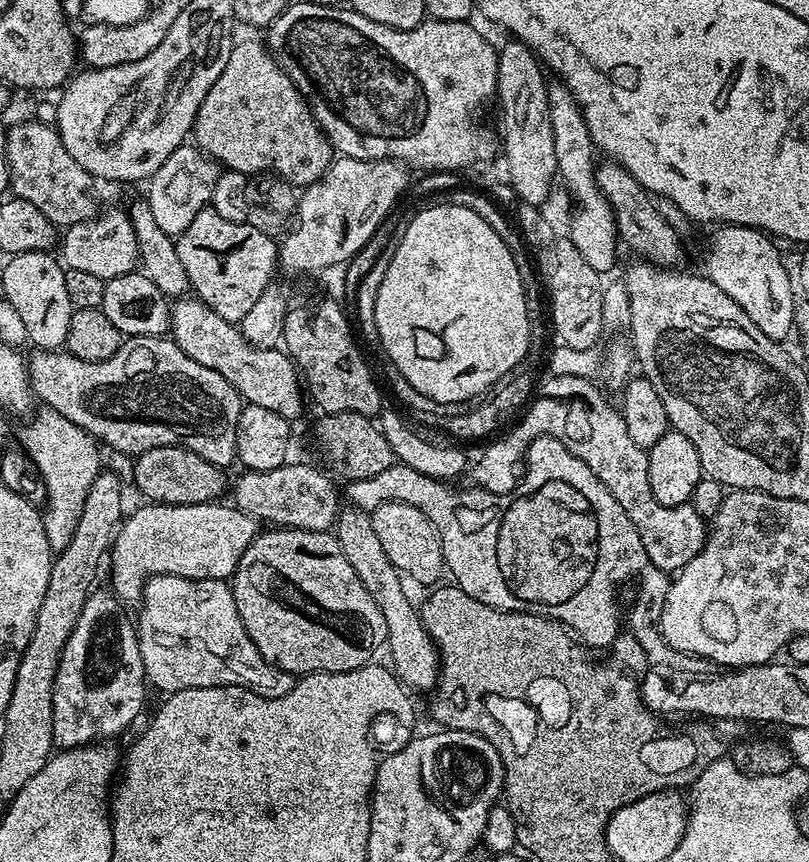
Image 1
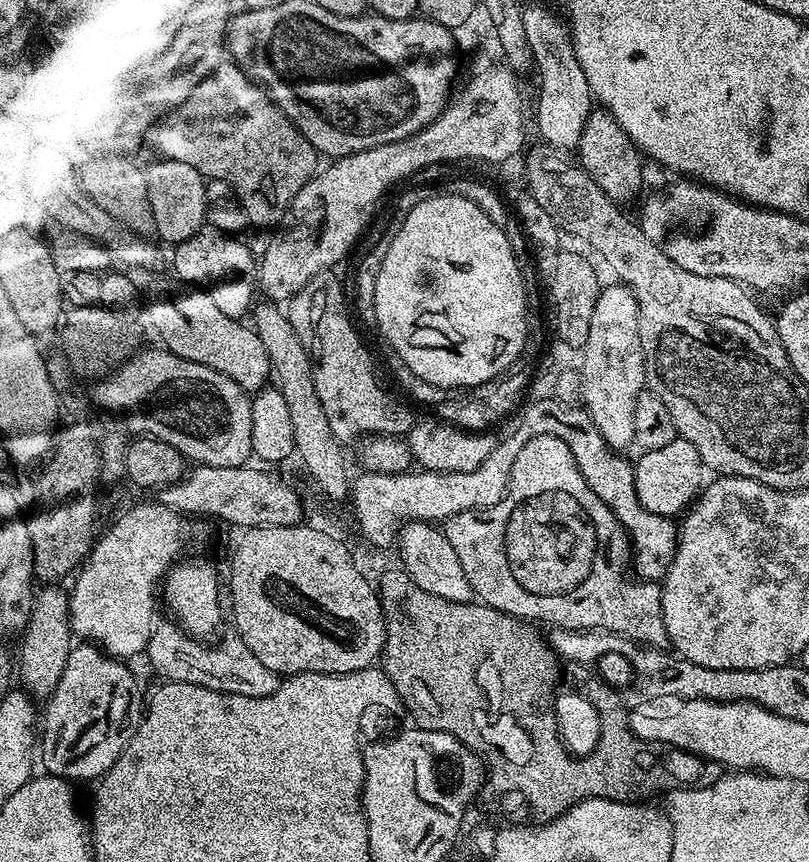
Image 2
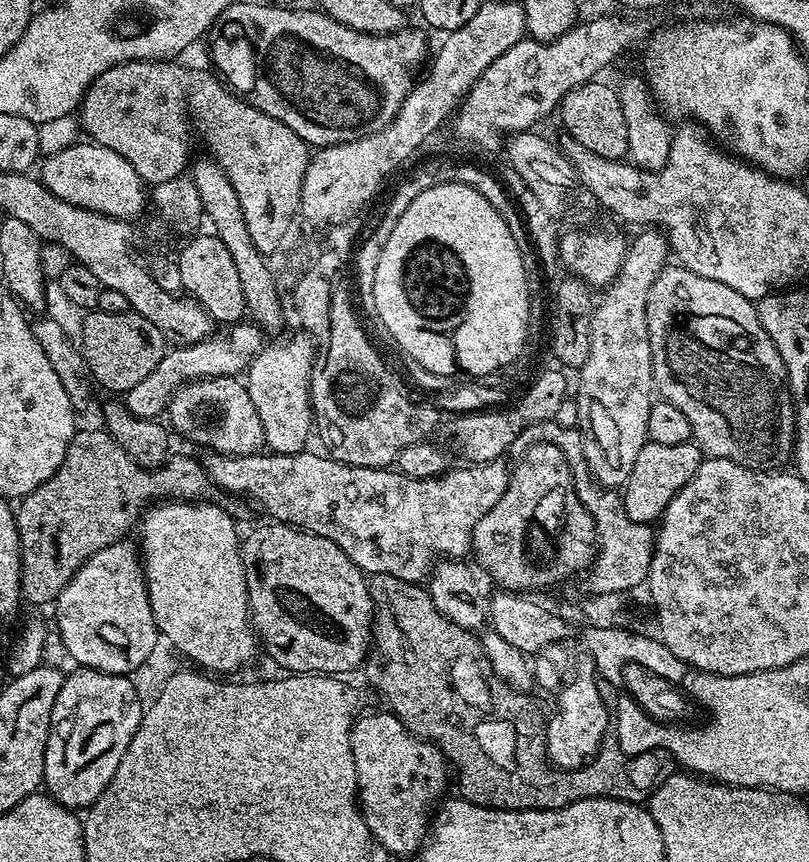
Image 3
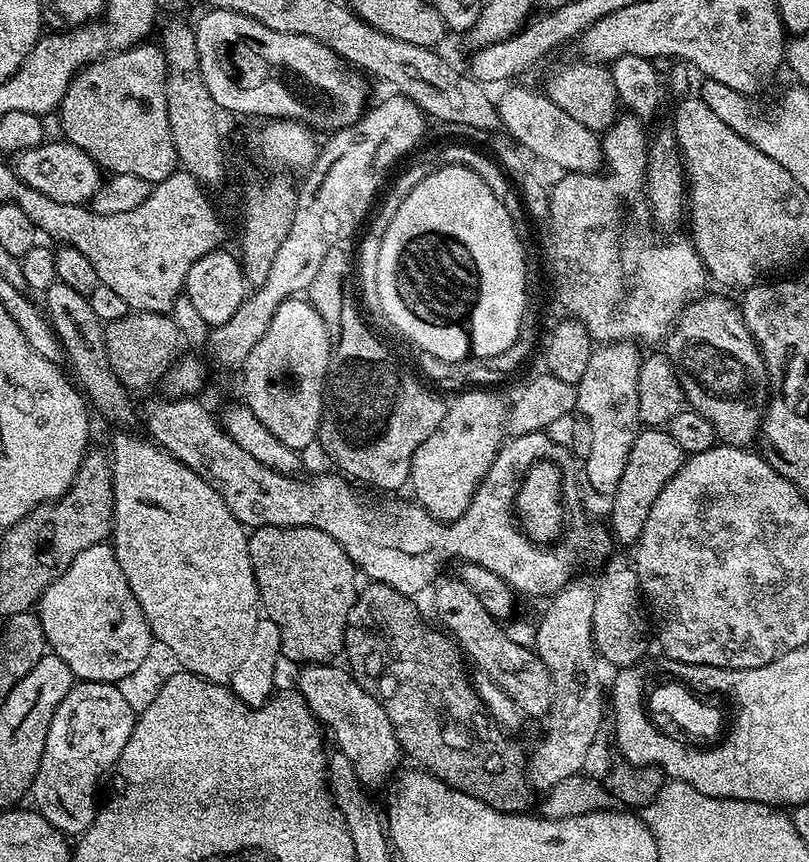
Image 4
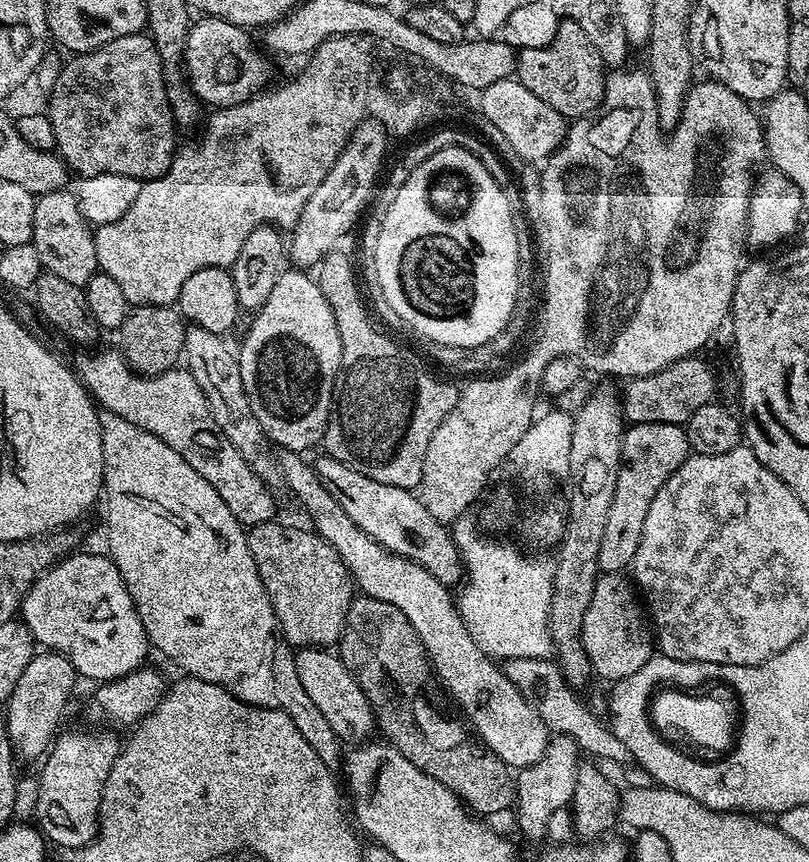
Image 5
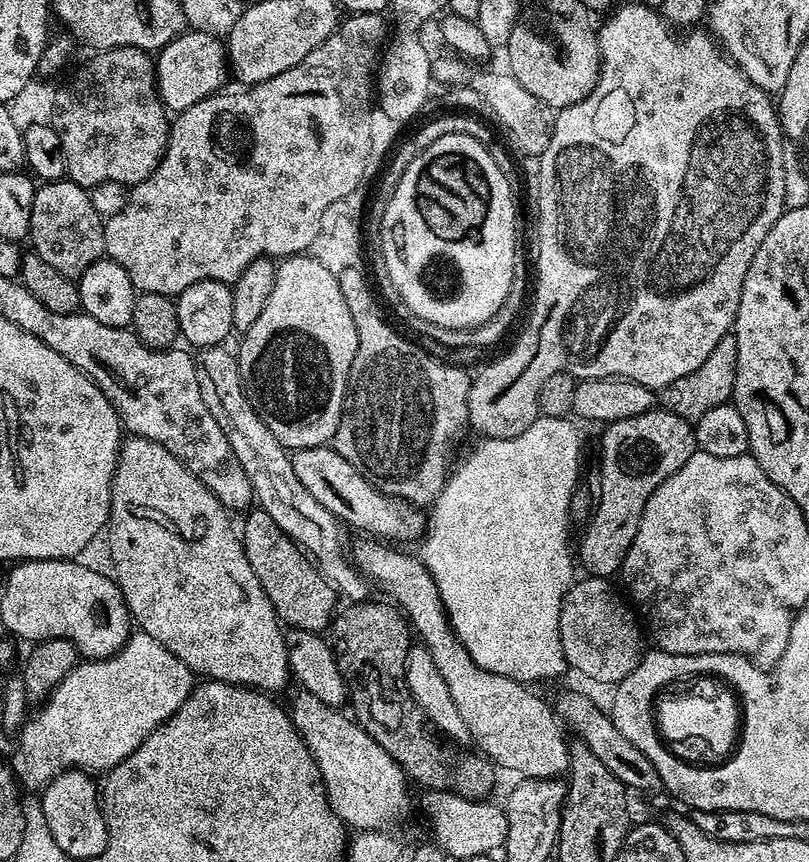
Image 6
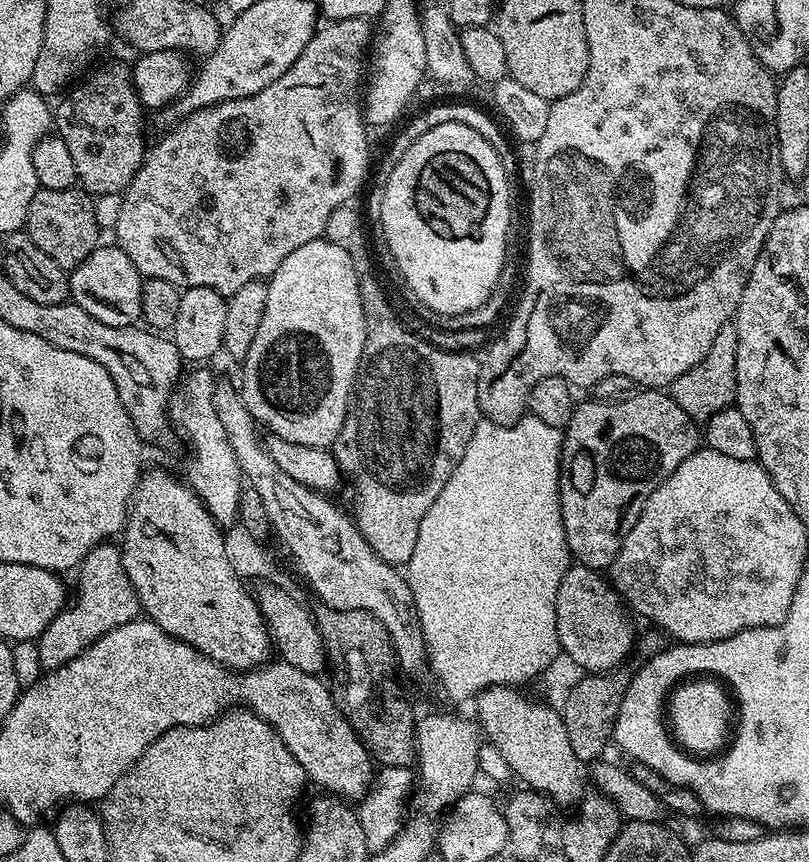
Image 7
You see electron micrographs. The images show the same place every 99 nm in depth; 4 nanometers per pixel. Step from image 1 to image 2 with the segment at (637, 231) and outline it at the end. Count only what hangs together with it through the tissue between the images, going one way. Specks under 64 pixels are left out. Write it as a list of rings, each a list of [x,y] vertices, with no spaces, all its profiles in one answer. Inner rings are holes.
[[[593,110],[589,113],[575,151],[580,155],[579,167],[583,168],[586,174],[590,174],[590,178],[594,178],[600,189],[617,204],[627,205],[626,202],[631,196],[641,195],[644,188],[642,153],[607,112]]]

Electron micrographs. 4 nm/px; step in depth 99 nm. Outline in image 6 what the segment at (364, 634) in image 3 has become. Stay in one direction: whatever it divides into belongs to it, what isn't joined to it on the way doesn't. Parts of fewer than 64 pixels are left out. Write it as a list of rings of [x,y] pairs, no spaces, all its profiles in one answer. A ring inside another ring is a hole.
[[[259,506],[253,507],[244,518],[244,528],[242,524],[244,553],[258,578],[258,582],[262,582],[262,590],[266,590],[266,598],[270,598],[277,616],[289,629],[301,628],[307,632],[323,633],[331,625],[334,613],[338,608],[338,603],[336,604],[338,595],[332,588],[332,583],[321,574],[317,565],[309,559],[304,549],[283,533],[274,524],[274,519],[270,518]]]

